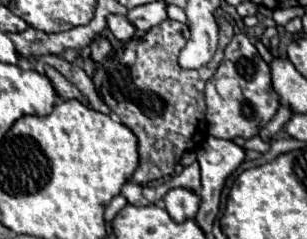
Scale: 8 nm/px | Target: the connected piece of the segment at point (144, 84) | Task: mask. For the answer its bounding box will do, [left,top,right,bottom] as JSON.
[93,17,233,185]

